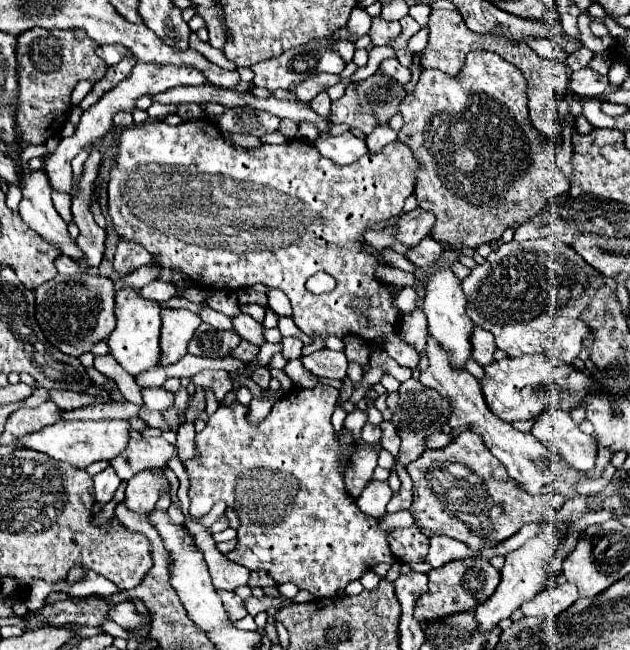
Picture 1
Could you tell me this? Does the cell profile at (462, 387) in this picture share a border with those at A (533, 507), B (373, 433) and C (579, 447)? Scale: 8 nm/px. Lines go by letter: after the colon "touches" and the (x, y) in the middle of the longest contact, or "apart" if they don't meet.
A: touches (507, 471)
B: apart
C: touches (543, 444)

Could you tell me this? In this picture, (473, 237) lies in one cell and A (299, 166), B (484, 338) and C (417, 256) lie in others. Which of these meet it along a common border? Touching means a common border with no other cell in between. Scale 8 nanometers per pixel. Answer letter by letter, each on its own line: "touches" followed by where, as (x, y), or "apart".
A: touches (402, 143)
B: apart
C: touches (433, 238)

